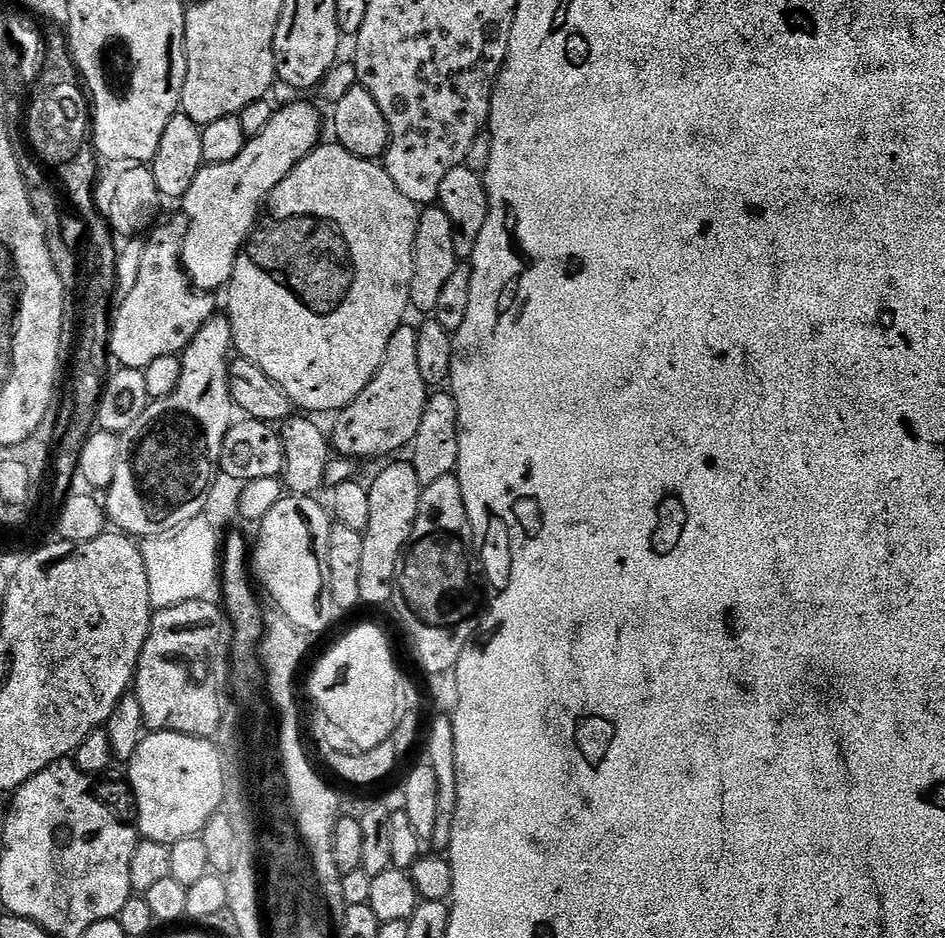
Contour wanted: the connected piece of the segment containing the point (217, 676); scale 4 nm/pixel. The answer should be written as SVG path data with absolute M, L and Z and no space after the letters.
M208 598L191 600L190 602L182 602L178 606L170 606L169 608L153 611L150 634L144 643L144 649L140 655L140 661L136 667L136 675L134 677L134 695L142 706L142 718L145 725L153 732L177 732L187 736L212 738L215 737L216 732L219 730L221 720L226 716L226 712L220 709L220 695L225 695L226 685L228 684L230 627L229 620L222 611L221 605L216 602L211 604L210 601L211 599Z

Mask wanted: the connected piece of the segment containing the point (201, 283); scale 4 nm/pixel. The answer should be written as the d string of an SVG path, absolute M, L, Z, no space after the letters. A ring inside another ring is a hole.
M288 104L285 108L277 107L273 111L266 130L260 136L253 136L245 144L242 154L230 162L209 164L201 168L198 178L194 178L194 186L184 196L182 215L188 225L184 234L184 245L180 260L184 263L184 273L192 282L193 288L201 290L223 289L232 279L232 271L240 249L248 240L253 228L258 223L262 205L273 190L290 174L290 170L298 162L302 162L321 143L320 112L312 104Z

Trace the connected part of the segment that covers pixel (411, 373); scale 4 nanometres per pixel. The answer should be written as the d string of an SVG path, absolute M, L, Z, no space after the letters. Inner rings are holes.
M408 322L401 323L384 348L382 366L374 378L335 417L332 432L330 428L331 447L341 457L351 457L357 462L371 456L388 456L399 448L407 449L418 434L418 422L422 422L422 410L426 410L429 395L430 386L422 382L422 373L418 371L416 328Z

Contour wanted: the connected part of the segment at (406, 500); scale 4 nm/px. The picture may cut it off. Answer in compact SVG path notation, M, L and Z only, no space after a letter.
M410 462L388 464L367 485L370 500L370 522L362 533L362 579L358 582L361 605L385 604L394 595L393 581L400 566L400 555L408 545L414 522L418 518L422 485Z

